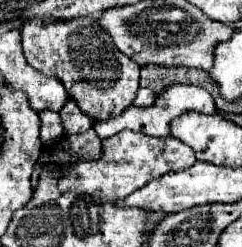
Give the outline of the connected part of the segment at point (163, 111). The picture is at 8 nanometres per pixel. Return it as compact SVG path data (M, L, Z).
M172 84L170 88L166 88L162 94L158 94L154 106L150 108L138 108L138 106L130 106L126 108L126 112L122 112L122 116L116 116L114 120L104 120L104 122L96 122L94 130L98 132L100 138L110 138L120 130L132 130L132 132L142 132L146 136L156 136L156 138L164 138L170 136L170 122L186 112L202 112L202 114L216 114L216 104L214 98L200 86L188 86L188 84Z

